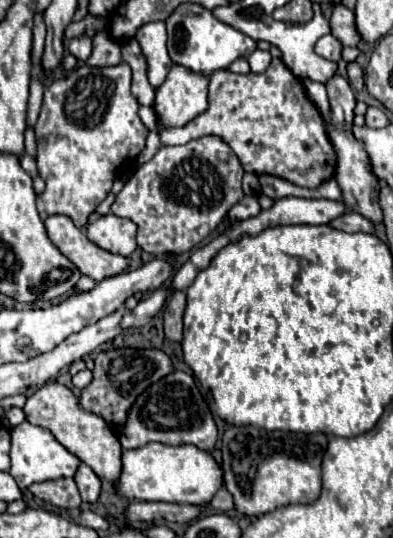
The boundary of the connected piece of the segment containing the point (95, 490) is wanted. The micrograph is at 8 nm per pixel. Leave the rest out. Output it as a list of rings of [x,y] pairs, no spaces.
[[[81,464],[81,466],[77,468],[75,482],[77,482],[77,486],[79,486],[79,492],[81,492],[83,502],[95,502],[95,500],[99,498],[101,480],[97,478],[97,474],[95,474],[87,464]]]

